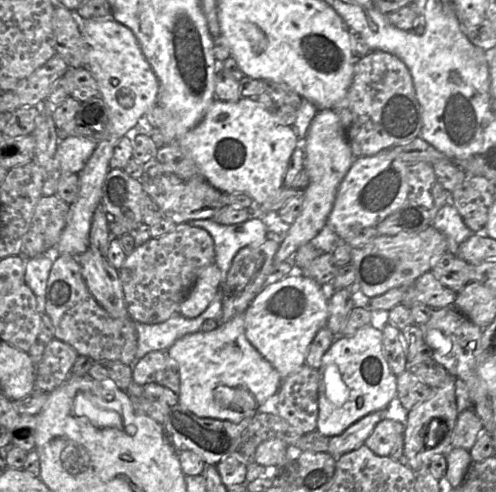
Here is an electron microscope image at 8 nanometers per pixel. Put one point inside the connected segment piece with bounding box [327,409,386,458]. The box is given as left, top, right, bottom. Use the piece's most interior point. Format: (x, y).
(354, 436)

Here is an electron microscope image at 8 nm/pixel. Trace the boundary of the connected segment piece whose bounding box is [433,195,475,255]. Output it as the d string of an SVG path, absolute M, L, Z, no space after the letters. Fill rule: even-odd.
M450 195L449 203L438 209L433 220L433 226L448 240L448 251L456 255L458 246L473 233L464 223L459 212L453 205Z

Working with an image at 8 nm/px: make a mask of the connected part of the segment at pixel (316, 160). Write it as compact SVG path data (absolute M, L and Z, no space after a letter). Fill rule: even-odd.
M334 108L318 110L310 124L303 147L304 168L309 176L309 186L304 195L304 207L296 220L287 226L284 238L274 256L274 266L289 259L300 246L310 242L326 226L338 187L355 160Z

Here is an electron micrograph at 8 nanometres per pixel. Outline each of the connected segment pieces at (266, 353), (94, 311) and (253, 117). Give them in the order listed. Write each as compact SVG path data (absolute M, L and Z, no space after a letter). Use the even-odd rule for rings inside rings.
M299 271L267 283L244 313L245 335L284 379L305 364L309 346L329 317L326 288Z
M62 253L54 261L47 282L45 312L54 326L54 338L71 345L79 355L94 361L119 361L132 366L137 351L135 321L113 318L86 286L77 257Z
M241 97L235 102L222 101L215 98L207 109L203 119L194 128L178 138L176 143L179 144L179 146L190 155L195 164L198 166L202 176L209 184L227 194L246 193L254 200L254 204L259 206L265 203L269 198L277 195L280 189L283 187L283 178L288 166L288 162L295 148L300 146L301 141L298 139L298 136L292 126L286 124L274 112L267 110L256 98Z

